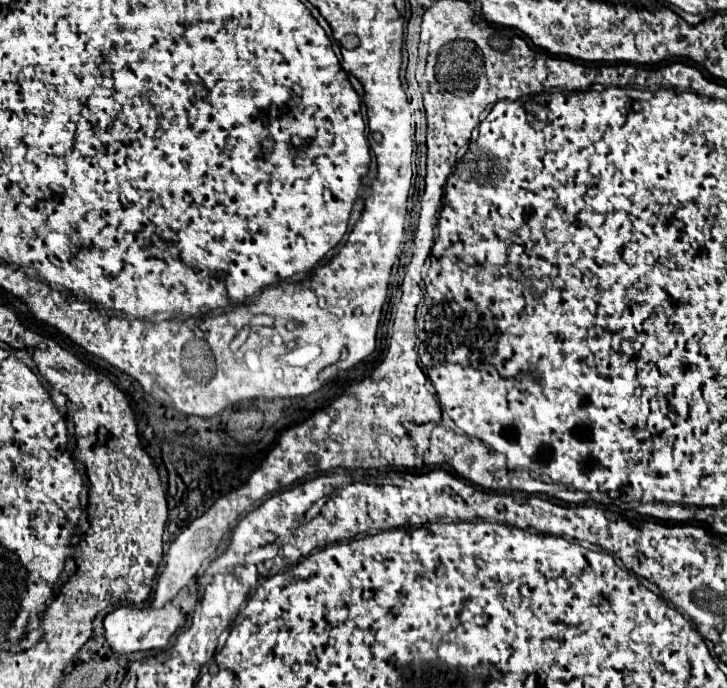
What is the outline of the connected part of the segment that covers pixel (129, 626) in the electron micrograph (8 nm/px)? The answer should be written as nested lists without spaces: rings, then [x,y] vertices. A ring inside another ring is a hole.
[[[167,604],[163,608],[117,608],[107,614],[103,620],[105,642],[117,654],[145,652],[145,650],[161,650],[169,644],[171,636],[185,624],[185,616],[173,606]]]

